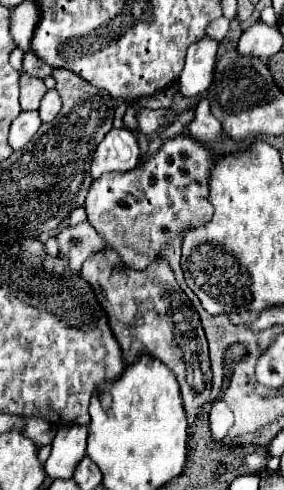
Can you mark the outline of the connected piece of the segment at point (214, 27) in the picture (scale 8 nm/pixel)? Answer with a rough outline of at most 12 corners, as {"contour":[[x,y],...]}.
{"contour":[[226,16],[208,26],[208,36],[220,42],[230,30]]}

